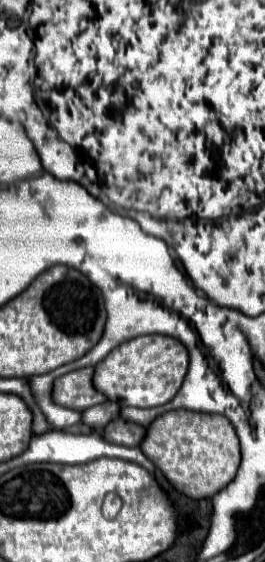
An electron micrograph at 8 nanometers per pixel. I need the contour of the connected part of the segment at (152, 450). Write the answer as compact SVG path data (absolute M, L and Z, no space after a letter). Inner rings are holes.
M184 409L162 413L146 427L140 449L162 471L176 491L192 499L204 499L218 493L234 479L240 465L238 437L230 421L222 415Z

